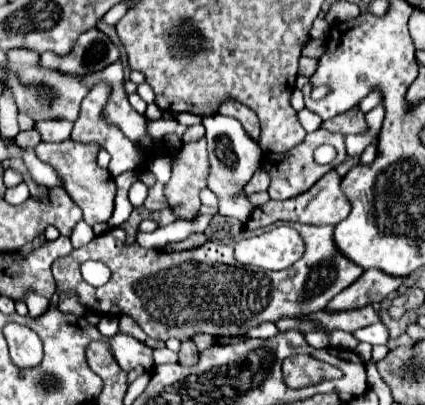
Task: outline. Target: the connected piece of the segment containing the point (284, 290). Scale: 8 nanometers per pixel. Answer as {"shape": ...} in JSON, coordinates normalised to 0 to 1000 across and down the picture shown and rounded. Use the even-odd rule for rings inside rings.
{"shape":[[[701,548],[664,553],[711,578],[715,627],[696,652],[659,672],[598,667],[555,647],[551,607],[569,588],[593,583],[593,568],[574,568],[560,593],[551,588],[541,602],[489,598],[428,622],[386,622],[344,617],[320,598],[301,602],[296,568],[259,563],[245,578],[221,583],[202,607],[136,637],[122,652],[122,677],[141,731],[174,726],[207,770],[240,785],[306,780],[353,835],[381,844],[395,835],[433,844],[471,820],[504,835],[569,830],[621,795],[715,785],[762,765],[795,721],[852,677],[852,662],[824,652],[786,612],[781,558],[715,558]],[[202,642],[245,647],[259,662],[264,686],[235,711],[212,706],[188,677],[188,652]]]}

